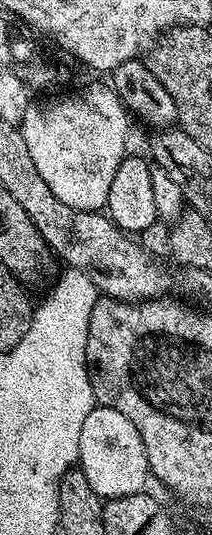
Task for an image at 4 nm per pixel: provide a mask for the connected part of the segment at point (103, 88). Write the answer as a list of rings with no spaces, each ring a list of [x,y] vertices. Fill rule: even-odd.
[[[92,84],[74,94],[58,99],[54,104],[37,106],[30,103],[25,108],[20,121],[22,137],[32,155],[32,162],[48,188],[52,190],[60,202],[65,202],[74,209],[85,212],[99,211],[106,205],[109,187],[112,186],[113,175],[119,169],[120,162],[127,153],[126,138],[128,136],[130,116],[126,108],[115,94],[111,85]]]

